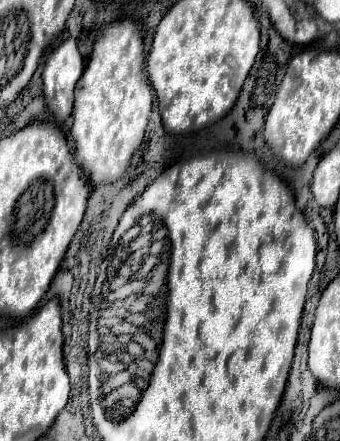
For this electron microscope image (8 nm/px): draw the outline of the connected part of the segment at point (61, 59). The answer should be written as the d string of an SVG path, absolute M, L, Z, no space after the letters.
M75 38L61 42L45 60L43 94L53 118L63 124L73 110L73 90L83 74L83 56L77 50Z

